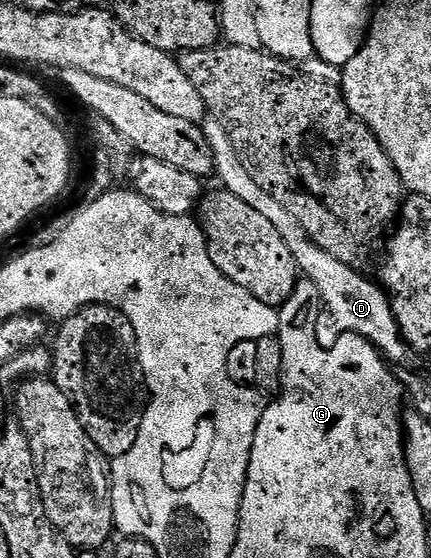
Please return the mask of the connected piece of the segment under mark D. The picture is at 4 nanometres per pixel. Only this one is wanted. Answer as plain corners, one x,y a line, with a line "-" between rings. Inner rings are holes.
213,115
207,116
201,126
208,147
212,147
213,176
222,180
221,188
236,195
241,202
248,203
249,207
264,215
276,227
277,234
284,239
285,246
295,259
297,272
305,280
316,283
316,291
320,291
325,312
328,317
330,313
331,319
339,325
337,328
341,332
355,333
368,339
387,362
398,367
405,366
408,362
406,360
412,356
412,350
402,337
390,297
381,284
377,280
369,281
364,274
358,273
362,271
336,259
336,255
328,255
324,247
320,247
308,236
304,227
300,227
300,223
296,223
296,219
292,219
292,215
288,215
288,211
284,211
284,207
280,207
280,203
276,203
276,199
272,199
272,195
268,195
268,191
264,191
264,187
260,187
256,179
252,179
252,175
248,175
244,163
240,163
240,155
236,155
236,147
232,147
232,139
228,139
228,131
224,131
224,127

